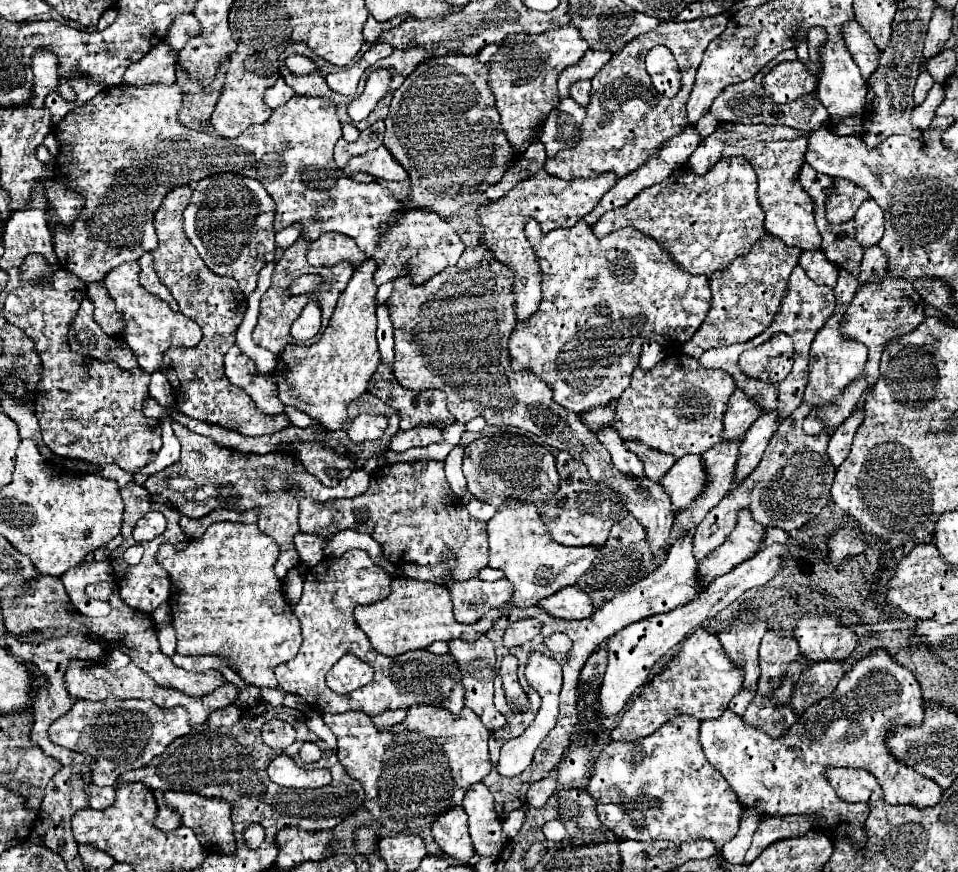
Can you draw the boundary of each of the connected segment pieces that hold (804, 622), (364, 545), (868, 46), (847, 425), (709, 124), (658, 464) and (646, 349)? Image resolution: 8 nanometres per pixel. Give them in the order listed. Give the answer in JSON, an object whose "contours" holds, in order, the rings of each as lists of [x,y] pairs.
{"contours":[[[[828,613],[804,615],[794,629],[794,639],[808,661],[842,661],[854,651],[858,641],[854,631],[842,627],[836,615]]],[[[340,531],[338,535],[334,535],[326,549],[324,549],[325,558],[339,557],[342,553],[346,553],[348,549],[362,549],[370,555],[370,559],[374,559],[374,565],[382,567],[390,577],[396,577],[396,575],[402,575],[402,569],[394,563],[388,563],[390,559],[386,559],[382,547],[378,545],[378,541],[374,541],[370,535],[366,533],[358,533],[358,531]]],[[[850,21],[844,25],[844,43],[846,49],[850,51],[852,59],[862,71],[862,77],[868,79],[876,69],[878,69],[878,59],[882,57],[882,51],[872,43],[870,35],[858,27],[856,21]]],[[[854,411],[854,415],[850,415],[832,435],[832,439],[828,441],[828,457],[832,461],[832,465],[838,469],[842,461],[846,461],[846,457],[850,455],[850,445],[852,445],[852,437],[858,429],[858,425],[862,423],[864,411]]],[[[708,112],[703,116],[696,124],[696,129],[700,136],[700,140],[703,141],[708,135],[712,134],[718,125],[717,119]]],[[[626,443],[626,447],[630,447],[632,453],[636,453],[640,457],[640,461],[644,463],[644,471],[646,471],[646,477],[652,479],[654,483],[658,483],[666,473],[668,469],[676,463],[676,457],[674,455],[666,455],[666,453],[658,453],[650,447],[644,447],[642,443]]],[[[648,341],[648,343],[642,345],[640,363],[638,363],[638,365],[644,367],[644,369],[652,369],[664,355],[666,355],[666,353],[664,353],[664,349],[660,347],[660,343]]]]}

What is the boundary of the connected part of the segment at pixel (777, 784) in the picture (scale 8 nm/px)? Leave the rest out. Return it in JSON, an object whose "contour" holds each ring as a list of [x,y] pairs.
{"contour":[[[872,651],[872,655],[846,669],[834,695],[820,699],[802,713],[782,739],[770,739],[770,735],[758,731],[758,727],[750,727],[740,715],[724,711],[720,719],[700,723],[700,743],[710,765],[726,777],[742,805],[758,801],[766,815],[772,817],[796,813],[820,815],[824,817],[820,823],[822,829],[838,837],[850,835],[860,843],[866,839],[862,829],[870,805],[842,801],[830,783],[826,783],[824,767],[864,767],[876,775],[884,791],[884,801],[890,805],[936,805],[942,789],[924,775],[918,775],[910,765],[904,765],[886,747],[886,739],[896,727],[922,725],[922,705],[920,685],[914,675],[892,661],[886,651]]]}

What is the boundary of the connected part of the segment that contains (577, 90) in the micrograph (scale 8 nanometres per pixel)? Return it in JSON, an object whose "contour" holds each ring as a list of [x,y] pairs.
{"contour":[[[580,80],[570,87],[570,97],[572,97],[574,101],[578,101],[582,107],[588,107],[588,103],[590,103],[590,91],[591,81]]]}

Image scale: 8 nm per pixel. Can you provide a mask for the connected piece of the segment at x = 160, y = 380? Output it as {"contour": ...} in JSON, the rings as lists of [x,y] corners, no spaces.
{"contour":[[[160,371],[152,373],[150,395],[152,395],[162,407],[170,407],[170,405],[174,405],[174,391],[172,391],[168,379],[166,379]]]}

